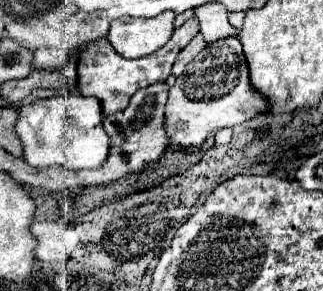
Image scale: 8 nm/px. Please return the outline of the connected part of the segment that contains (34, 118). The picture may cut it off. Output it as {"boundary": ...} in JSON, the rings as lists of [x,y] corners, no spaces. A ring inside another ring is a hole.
{"boundary":[[[54,95],[50,99],[36,99],[18,109],[16,135],[24,147],[24,161],[36,169],[60,165],[70,171],[100,167],[110,151],[110,137],[102,127],[102,105],[96,97]]]}

